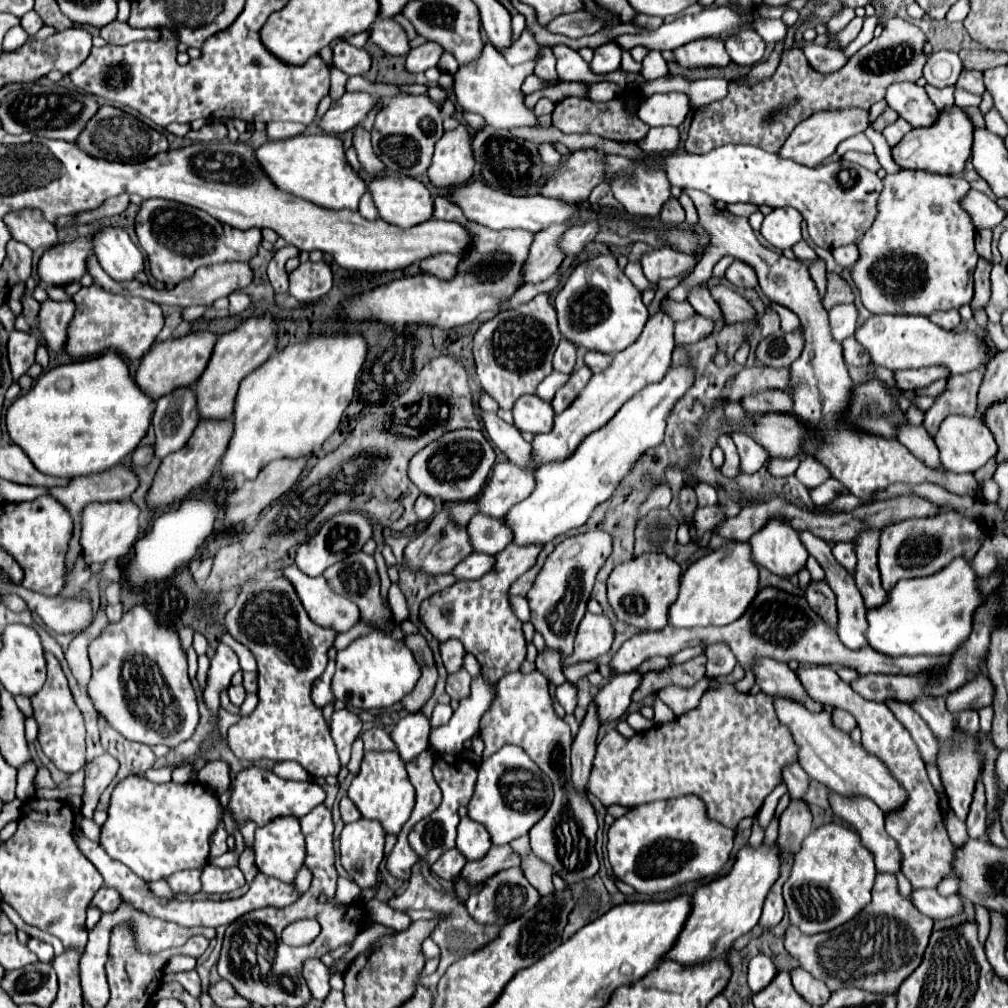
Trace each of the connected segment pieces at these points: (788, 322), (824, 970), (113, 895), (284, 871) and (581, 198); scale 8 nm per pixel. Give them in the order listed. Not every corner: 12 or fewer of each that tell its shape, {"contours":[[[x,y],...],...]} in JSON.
{"contours":[[[780,304],[770,306],[780,316],[781,329],[793,332],[800,320],[791,310]],[[880,872],[872,902],[784,948],[832,992],[896,992],[932,920]],[[102,886],[90,904],[104,914],[122,900],[116,890]],[[280,816],[256,830],[262,874],[292,884],[306,860],[300,820]],[[580,148],[540,194],[578,204],[604,182],[604,152]]]}

